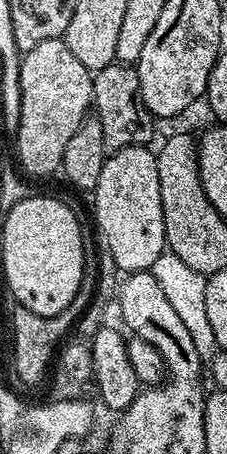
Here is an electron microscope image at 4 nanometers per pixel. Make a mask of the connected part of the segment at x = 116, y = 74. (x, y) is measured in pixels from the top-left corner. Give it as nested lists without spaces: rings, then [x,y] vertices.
[[[117,60],[105,66],[93,75],[94,101],[93,113],[100,120],[100,128],[104,132],[104,148],[107,155],[120,152],[133,146],[150,146],[154,138],[156,119],[144,108],[140,96],[140,80],[137,69],[133,65],[123,64]]]

